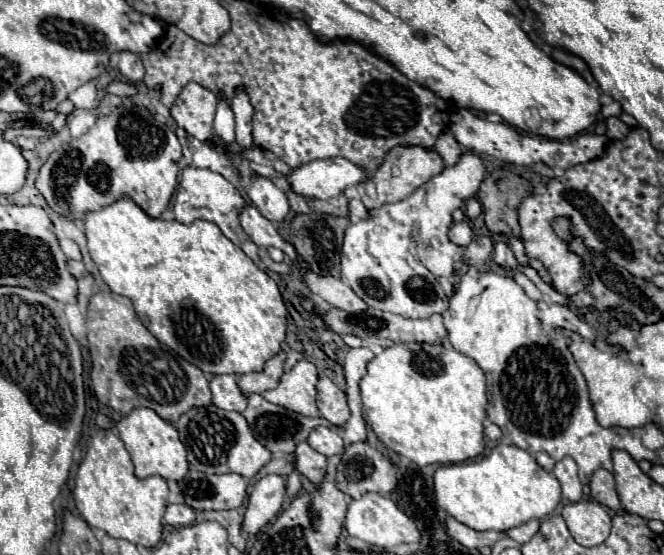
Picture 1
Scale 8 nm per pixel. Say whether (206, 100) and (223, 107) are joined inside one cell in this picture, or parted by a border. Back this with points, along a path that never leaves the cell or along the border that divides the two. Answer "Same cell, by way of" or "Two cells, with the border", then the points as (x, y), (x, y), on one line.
Two cells, with the border (219, 97), (214, 119), (214, 129), (217, 138), (223, 144), (231, 147)

